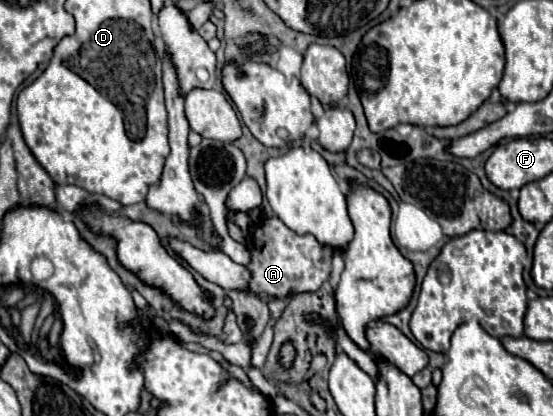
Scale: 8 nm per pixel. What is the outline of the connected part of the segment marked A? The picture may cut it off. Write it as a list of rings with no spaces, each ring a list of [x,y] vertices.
[[[277,216],[261,218],[259,222],[255,222],[249,230],[249,244],[251,244],[249,246],[251,262],[247,264],[247,270],[251,274],[249,290],[261,300],[269,298],[283,300],[287,296],[315,292],[333,272],[331,266],[333,250],[329,246],[319,244],[313,234],[297,234],[289,230]]]

